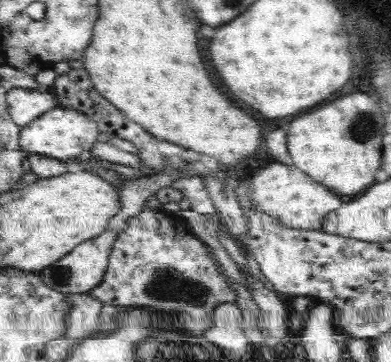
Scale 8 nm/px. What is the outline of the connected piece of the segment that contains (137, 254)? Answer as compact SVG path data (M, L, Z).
M147 204L144 208L126 220L126 228L116 236L109 263L102 282L86 295L98 299L102 304L112 306L133 306L135 309L146 309L149 314L158 312L176 312L180 324L190 336L202 336L204 330L212 326L212 311L216 305L235 303L235 292L229 287L230 279L214 258L211 248L192 232L184 219L168 211L153 211Z

